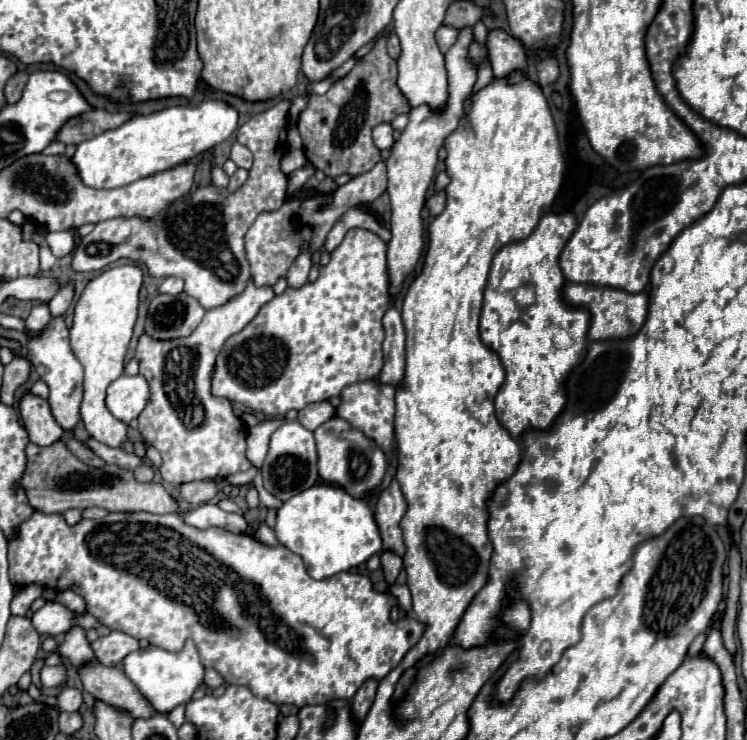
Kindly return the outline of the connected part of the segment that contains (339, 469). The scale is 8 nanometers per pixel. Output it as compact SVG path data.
M332 417L314 431L314 437L318 447L320 477L326 483L336 483L338 487L346 489L346 493L358 499L370 497L370 493L374 493L382 485L382 477L386 471L386 457L364 433L350 427L344 419Z

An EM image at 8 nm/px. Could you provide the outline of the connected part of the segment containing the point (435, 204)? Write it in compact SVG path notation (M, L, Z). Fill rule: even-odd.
M438 193L438 195L432 195L428 201L426 201L426 207L430 211L432 217L440 215L442 209L444 209L444 193Z

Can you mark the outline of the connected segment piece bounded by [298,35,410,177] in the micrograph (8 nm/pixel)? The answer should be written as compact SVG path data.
M388 35L380 37L374 43L374 47L368 51L366 59L362 57L352 67L352 71L346 77L338 79L324 95L312 95L308 101L308 107L302 111L298 119L298 129L300 129L300 137L304 143L304 153L308 161L314 165L314 169L322 169L328 177L338 177L344 173L362 175L370 171L380 161L380 151L372 143L372 127L378 123L390 123L400 113L410 113L410 103L406 101L406 97L402 97L402 91L396 85L398 65L388 55L386 41L388 41Z

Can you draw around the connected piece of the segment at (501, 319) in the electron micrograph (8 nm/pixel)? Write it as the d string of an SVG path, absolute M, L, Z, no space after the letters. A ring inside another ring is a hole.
M572 211L546 213L530 237L504 245L492 259L484 291L480 335L498 353L506 371L494 405L500 425L514 439L526 429L550 429L558 413L566 407L564 381L586 355L590 313L588 309L566 305L562 297L566 279L558 265L558 257L576 225L578 221ZM522 285L532 285L536 291L534 303L526 309L520 309L514 301Z

